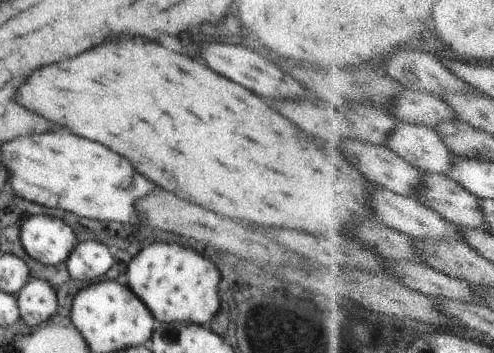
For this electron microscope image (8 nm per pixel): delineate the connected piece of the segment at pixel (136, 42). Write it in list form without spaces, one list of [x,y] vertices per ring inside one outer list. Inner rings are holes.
[[[120,36],[120,38],[114,38],[114,40],[106,40],[106,42],[98,44],[98,46],[82,52],[80,56],[66,58],[66,60],[60,60],[60,62],[56,62],[52,66],[38,68],[26,80],[26,84],[22,84],[18,88],[16,102],[22,108],[30,110],[32,114],[38,114],[48,122],[54,122],[60,128],[66,128],[76,136],[84,136],[88,140],[100,142],[102,146],[110,148],[112,152],[124,156],[142,176],[152,180],[156,186],[176,194],[178,198],[182,198],[186,202],[192,202],[192,204],[198,204],[198,206],[202,206],[206,210],[212,210],[216,214],[234,218],[234,220],[242,220],[242,222],[258,224],[258,226],[268,224],[268,226],[278,226],[278,228],[282,228],[282,224],[284,224],[284,226],[300,228],[300,230],[312,234],[312,232],[332,232],[332,230],[340,232],[342,224],[346,228],[348,222],[358,220],[360,216],[370,216],[372,214],[372,208],[368,206],[368,186],[366,186],[368,182],[366,182],[364,174],[358,174],[360,170],[354,164],[350,164],[346,158],[342,158],[342,154],[340,156],[338,154],[326,156],[324,150],[316,144],[316,140],[312,136],[300,132],[292,122],[288,122],[284,116],[274,112],[268,102],[260,100],[250,90],[246,90],[240,84],[234,84],[232,80],[212,72],[210,68],[206,68],[206,64],[202,64],[202,62],[190,58],[190,56],[168,52],[158,42],[144,40],[142,36],[138,36],[138,38],[136,36]]]

